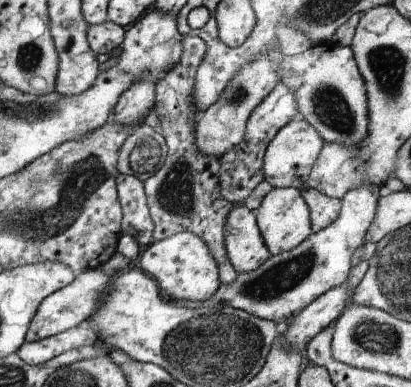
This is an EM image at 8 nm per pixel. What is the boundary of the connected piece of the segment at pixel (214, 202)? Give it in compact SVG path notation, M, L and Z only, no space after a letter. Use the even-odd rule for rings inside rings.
M192 35L185 36L181 61L156 83L159 110L163 106L163 110L171 112L163 116L165 130L162 131L170 152L161 170L144 182L144 188L154 221L154 241L163 241L184 231L193 232L211 250L212 256L220 267L221 283L230 286L238 280L240 274L230 262L224 229L228 215L234 210L235 204L220 194L222 165L219 158L201 155L195 145L195 128L201 114L193 106L194 91L198 69L204 62L207 52L208 45L205 40Z

